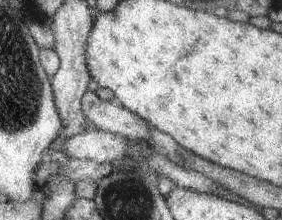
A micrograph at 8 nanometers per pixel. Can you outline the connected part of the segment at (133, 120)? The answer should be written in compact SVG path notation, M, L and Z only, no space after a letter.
M87 90L80 99L80 108L84 118L99 131L119 134L129 141L150 138L151 126L133 112L121 105L113 105L100 100L94 92Z

